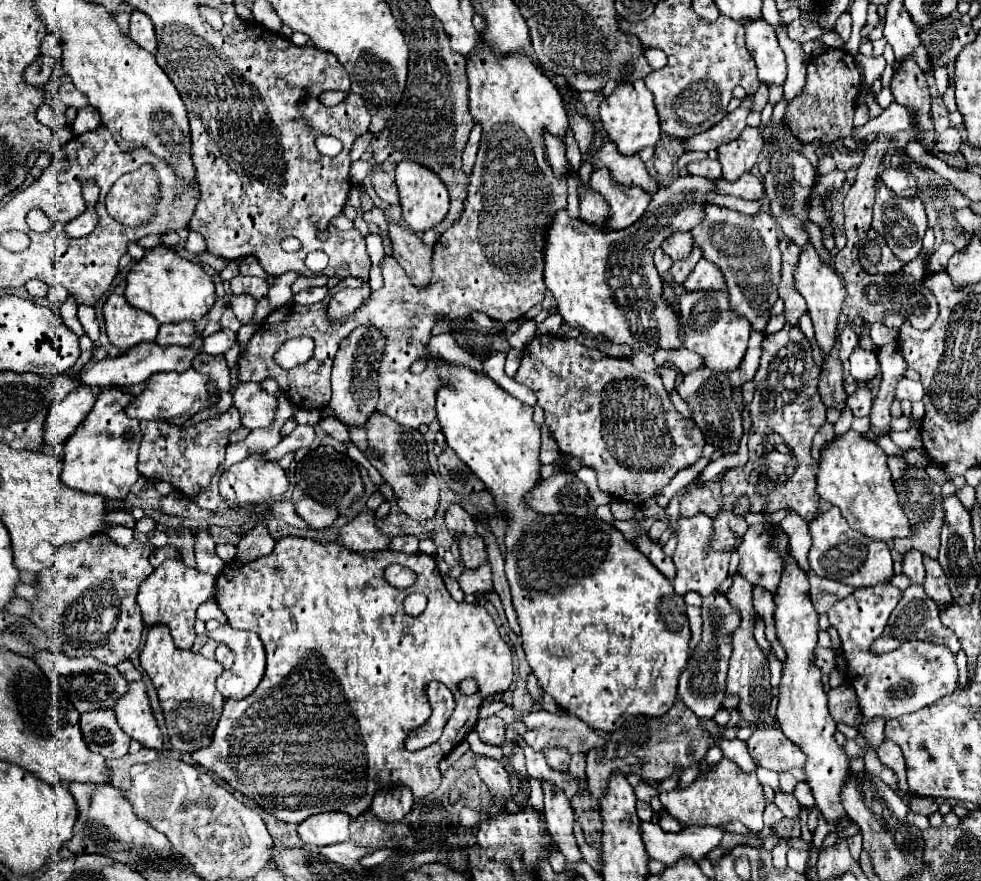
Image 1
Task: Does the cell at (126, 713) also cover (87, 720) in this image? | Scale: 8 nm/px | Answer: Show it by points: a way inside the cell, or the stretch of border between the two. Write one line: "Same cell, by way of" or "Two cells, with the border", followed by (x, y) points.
Two cells, with the border (113, 709), (113, 711), (115, 711), (119, 727), (121, 727), (121, 729), (127, 735), (129, 735), (130, 738), (132, 738)

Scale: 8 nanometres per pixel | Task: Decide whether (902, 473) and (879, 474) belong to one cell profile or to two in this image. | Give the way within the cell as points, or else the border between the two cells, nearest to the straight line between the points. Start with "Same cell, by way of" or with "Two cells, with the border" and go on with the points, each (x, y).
Two cells, with the border (888, 457), (887, 463), (892, 475), (893, 487), (897, 492), (903, 511), (909, 518), (912, 533), (911, 536), (894, 538), (893, 540)

